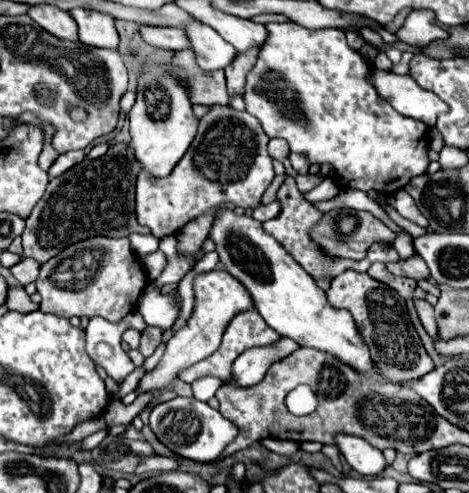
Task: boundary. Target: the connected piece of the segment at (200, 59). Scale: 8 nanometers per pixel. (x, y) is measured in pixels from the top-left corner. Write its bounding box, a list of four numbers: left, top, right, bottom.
[183,20,237,70]

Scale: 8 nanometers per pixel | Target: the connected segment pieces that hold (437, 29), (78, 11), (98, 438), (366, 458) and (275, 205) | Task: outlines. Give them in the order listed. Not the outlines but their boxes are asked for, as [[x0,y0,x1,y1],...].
[[397,10,449,46],[69,8,119,48],[82,425,110,450],[335,434,387,476],[251,200,281,222]]

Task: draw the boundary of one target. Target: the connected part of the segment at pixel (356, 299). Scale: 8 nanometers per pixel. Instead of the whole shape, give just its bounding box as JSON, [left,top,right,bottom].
[327,270,435,384]

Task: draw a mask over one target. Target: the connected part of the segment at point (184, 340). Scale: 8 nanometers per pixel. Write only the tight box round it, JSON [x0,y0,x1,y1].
[137,268,253,392]

